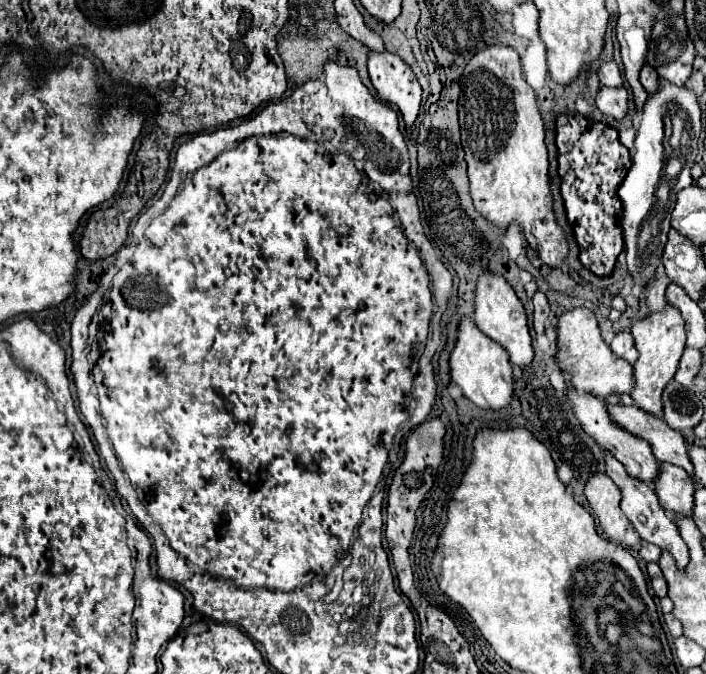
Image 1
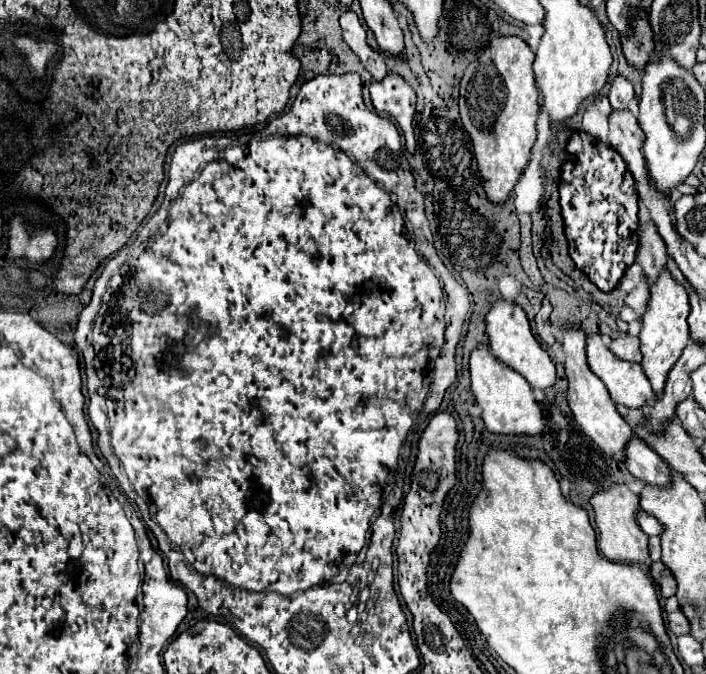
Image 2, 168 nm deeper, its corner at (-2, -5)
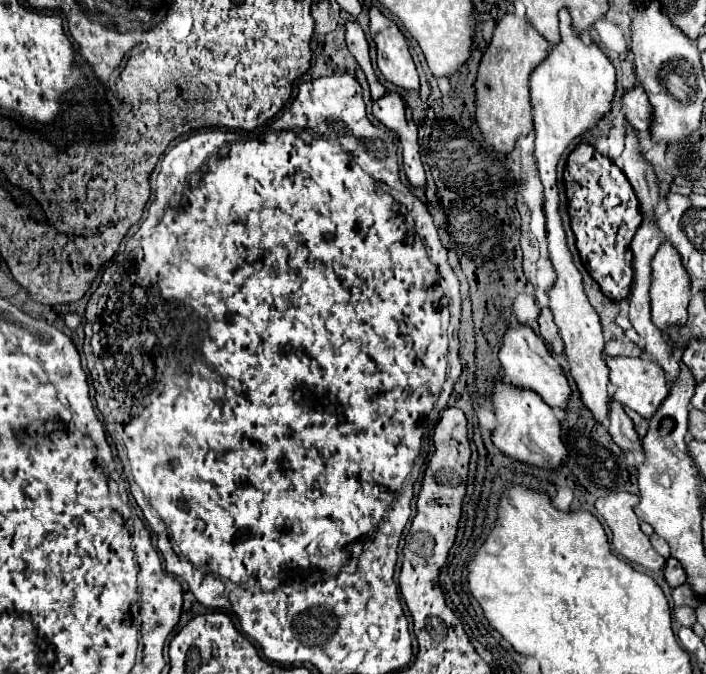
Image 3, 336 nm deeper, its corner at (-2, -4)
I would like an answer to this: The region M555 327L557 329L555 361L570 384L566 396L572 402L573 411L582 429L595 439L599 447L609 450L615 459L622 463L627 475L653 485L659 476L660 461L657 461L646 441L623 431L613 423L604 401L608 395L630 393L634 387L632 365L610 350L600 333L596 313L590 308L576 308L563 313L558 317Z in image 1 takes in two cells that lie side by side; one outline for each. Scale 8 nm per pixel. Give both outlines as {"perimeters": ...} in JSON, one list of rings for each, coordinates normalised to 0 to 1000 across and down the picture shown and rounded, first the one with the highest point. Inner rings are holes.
{"perimeters":[[[[816,457],[790,470],[789,524],[786,536],[795,553],[803,559],[807,573],[817,582],[834,583],[846,591],[861,586],[890,585],[898,574],[895,542],[874,530],[854,504],[847,484],[844,464],[836,457]]],[[[806,573],[802,582],[803,591],[810,596],[810,605],[816,622],[823,628],[824,636],[837,645],[839,651],[848,659],[848,663],[863,668],[874,684],[880,685],[888,705],[904,711],[914,718],[925,720],[935,700],[935,684],[931,684],[922,662],[915,654],[898,648],[890,639],[882,639],[874,629],[868,628],[864,614],[860,611],[858,596],[851,591],[834,583],[817,582],[812,573]]]]}

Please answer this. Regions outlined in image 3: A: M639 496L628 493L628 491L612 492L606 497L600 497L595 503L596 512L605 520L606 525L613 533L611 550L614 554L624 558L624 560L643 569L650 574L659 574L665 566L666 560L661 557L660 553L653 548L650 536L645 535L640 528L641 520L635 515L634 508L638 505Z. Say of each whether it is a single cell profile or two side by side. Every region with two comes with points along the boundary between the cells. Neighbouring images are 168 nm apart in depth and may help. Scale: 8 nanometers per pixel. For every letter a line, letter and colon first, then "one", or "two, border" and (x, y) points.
A: one

